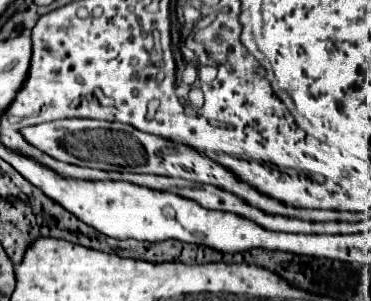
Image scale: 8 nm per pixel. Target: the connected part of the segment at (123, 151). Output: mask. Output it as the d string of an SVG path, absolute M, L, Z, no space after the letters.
M71 118L71 120L55 120L55 122L45 122L39 126L29 126L23 128L21 136L39 148L41 152L49 154L55 160L75 164L75 166L87 166L87 168L97 168L97 170L117 170L117 172L135 172L135 174L157 174L157 176L171 176L171 178L183 178L191 180L197 184L211 184L217 188L223 188L247 204L263 210L265 214L271 216L287 216L287 218L299 218L305 222L341 222L341 220L351 220L347 212L333 212L333 210L301 210L301 208L289 208L283 206L281 202L267 198L253 190L251 186L243 184L241 180L233 178L231 172L225 168L217 166L209 158L203 158L203 154L173 144L169 140L145 134L135 130L129 124L121 122L103 122L103 120L83 120L83 118Z

